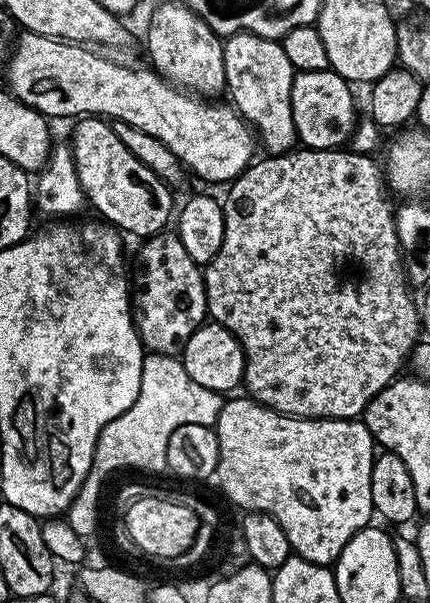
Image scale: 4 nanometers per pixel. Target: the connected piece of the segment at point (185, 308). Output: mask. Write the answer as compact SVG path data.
M172 231L159 232L142 244L141 269L131 292L133 323L149 352L172 356L180 353L187 338L206 323L209 303L205 297L205 273Z

